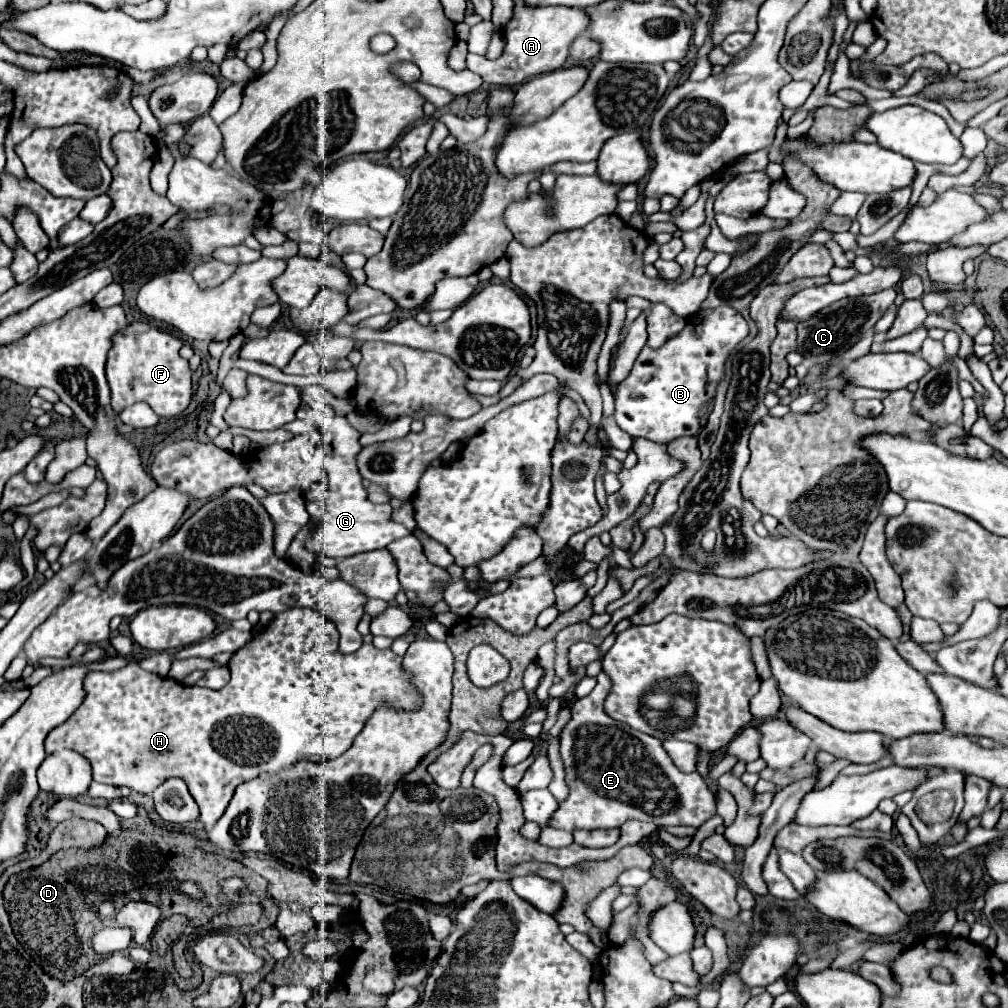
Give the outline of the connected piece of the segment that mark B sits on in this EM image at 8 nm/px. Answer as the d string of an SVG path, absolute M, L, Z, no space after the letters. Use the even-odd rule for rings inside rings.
M718 306L718 308L710 308L710 310L698 310L694 316L690 316L694 320L688 320L688 324L684 326L682 332L678 332L676 336L672 336L664 346L660 348L650 348L650 346L644 346L644 350L638 354L636 362L634 362L634 368L632 368L632 374L628 374L628 378L624 382L620 382L618 386L618 394L616 394L616 422L622 430L626 430L632 438L648 438L652 442L658 442L658 444L670 444L672 440L676 438L682 438L682 436L696 436L702 428L702 422L700 422L700 410L702 406L710 406L714 402L714 396L716 396L716 388L720 384L720 380L724 378L724 366L726 366L726 360L730 358L732 350L748 336L748 322L744 320L744 316L734 310L732 306Z

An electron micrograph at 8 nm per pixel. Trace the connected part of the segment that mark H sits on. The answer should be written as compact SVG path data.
M292 608L286 612L276 614L274 622L256 638L252 638L246 646L242 646L238 652L234 652L228 662L228 667L231 674L228 686L224 686L222 690L204 690L200 686L184 686L172 678L164 678L152 672L142 670L138 664L128 664L116 672L90 672L86 674L86 696L82 700L82 704L76 708L76 712L72 712L72 716L66 720L66 724L56 726L48 738L44 741L44 748L47 755L56 752L56 750L70 749L80 752L84 758L90 760L92 770L94 770L94 780L96 782L104 782L104 784L112 784L112 786L128 786L134 792L140 794L152 794L154 788L158 788L164 780L178 776L186 782L192 798L196 800L196 804L200 806L200 820L206 828L214 826L216 820L224 814L228 802L232 800L232 794L236 790L238 784L242 784L244 780L252 780L256 776L260 776L262 772L276 772L284 766L292 766L304 758L314 758L320 756L316 760L330 760L340 756L342 752L346 752L350 748L350 744L354 742L356 734L364 728L366 720L372 716L372 712L376 712L380 706L390 706L398 712L414 712L422 706L422 694L416 690L416 686L412 684L412 674L408 674L402 666L402 656L394 654L390 648L388 650L378 650L372 644L364 644L360 650L356 650L354 654L340 654L338 650L339 633L335 624L328 622L316 610L310 608Z

